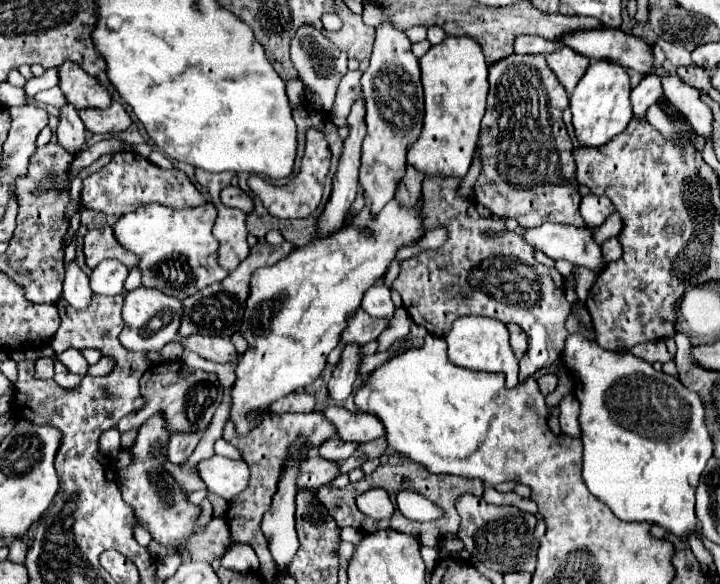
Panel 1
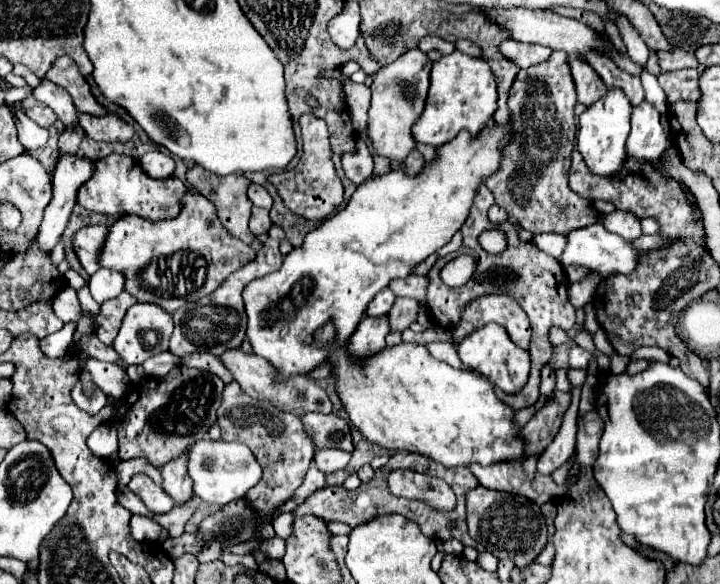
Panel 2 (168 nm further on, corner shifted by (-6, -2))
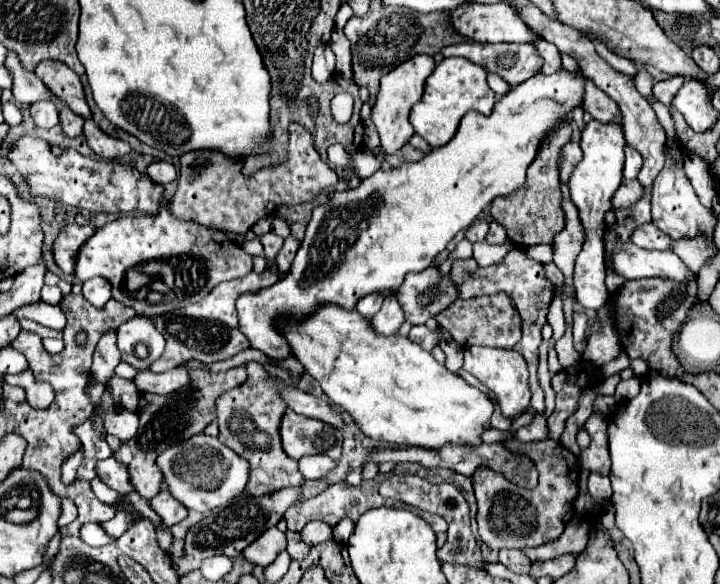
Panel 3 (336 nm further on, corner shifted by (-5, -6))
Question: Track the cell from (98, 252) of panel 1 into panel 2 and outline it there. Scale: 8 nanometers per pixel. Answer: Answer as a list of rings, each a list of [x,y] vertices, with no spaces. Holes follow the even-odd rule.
[[[94,224],[94,226],[84,226],[84,228],[76,230],[76,234],[72,238],[74,252],[76,252],[84,272],[90,274],[90,276],[100,268],[98,252],[100,252],[100,246],[104,244],[106,234],[108,234],[106,226]]]

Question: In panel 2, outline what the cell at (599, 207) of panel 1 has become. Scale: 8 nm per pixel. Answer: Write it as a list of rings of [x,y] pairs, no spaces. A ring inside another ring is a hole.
[[[614,210],[612,214],[606,214],[604,220],[602,220],[602,224],[610,232],[614,232],[614,234],[626,238],[626,240],[636,240],[636,238],[642,236],[640,218],[636,218],[630,212],[624,212],[624,210]]]

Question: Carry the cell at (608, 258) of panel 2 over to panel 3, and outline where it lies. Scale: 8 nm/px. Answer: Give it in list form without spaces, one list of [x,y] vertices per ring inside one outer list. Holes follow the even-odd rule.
[[[623,240],[615,242],[611,250],[611,266],[613,274],[619,274],[625,280],[659,276],[677,282],[687,282],[697,276],[669,250],[643,250]]]

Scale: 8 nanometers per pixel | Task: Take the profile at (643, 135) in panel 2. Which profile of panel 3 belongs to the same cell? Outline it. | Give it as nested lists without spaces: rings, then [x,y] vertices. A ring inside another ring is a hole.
[[[631,146],[625,148],[625,168],[623,178],[637,178],[643,164],[643,156],[637,150],[631,150]]]

